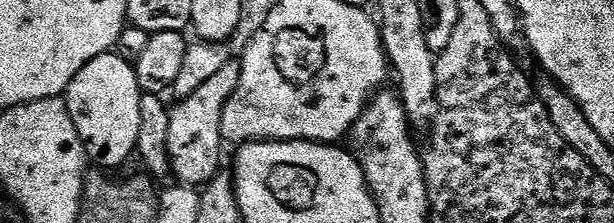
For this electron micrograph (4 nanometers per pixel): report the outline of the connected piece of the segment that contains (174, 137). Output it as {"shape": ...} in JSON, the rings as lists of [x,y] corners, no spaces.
{"shape":[[[239,61],[227,62],[211,80],[206,80],[202,88],[190,92],[190,96],[179,99],[168,111],[170,116],[170,132],[168,133],[168,159],[172,161],[171,173],[176,174],[177,183],[203,187],[204,183],[221,173],[220,166],[220,124],[222,122],[222,108],[226,108],[226,100],[238,88],[240,83]]]}

